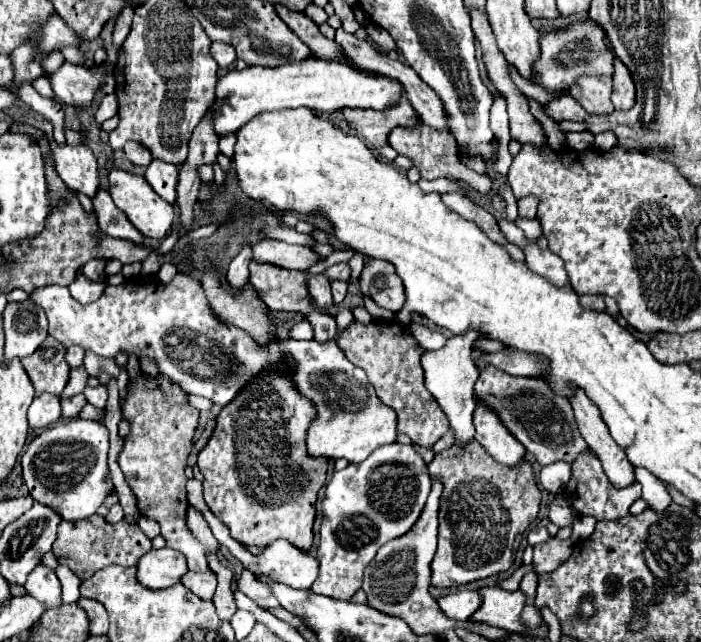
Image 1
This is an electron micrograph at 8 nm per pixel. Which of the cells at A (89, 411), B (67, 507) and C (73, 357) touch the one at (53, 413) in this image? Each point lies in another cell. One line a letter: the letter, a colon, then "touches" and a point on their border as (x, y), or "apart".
A: apart
B: touches (51, 425)
C: apart

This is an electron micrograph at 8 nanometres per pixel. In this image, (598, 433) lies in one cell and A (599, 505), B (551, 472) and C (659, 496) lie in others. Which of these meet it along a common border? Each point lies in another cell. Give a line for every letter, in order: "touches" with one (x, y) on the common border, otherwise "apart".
A: touches (607, 475)
B: apart
C: touches (634, 474)

